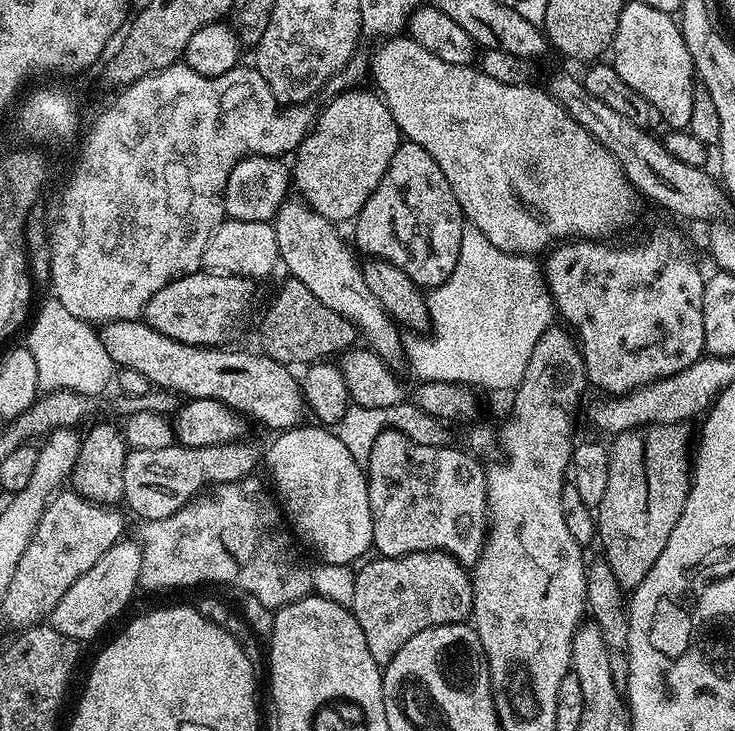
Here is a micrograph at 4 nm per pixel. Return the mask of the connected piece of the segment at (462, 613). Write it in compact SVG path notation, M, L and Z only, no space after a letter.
M380 556L375 558L369 564L361 563L359 565L360 573L354 576L352 580L352 598L350 601L350 611L355 616L356 621L362 626L362 630L366 634L366 646L370 646L370 654L374 658L374 662L381 666L386 666L394 658L394 654L398 654L398 650L402 650L402 646L410 638L414 638L416 634L423 628L430 628L435 624L459 624L467 621L472 614L472 576L467 571L456 570L460 572L404 572L405 557L402 556Z

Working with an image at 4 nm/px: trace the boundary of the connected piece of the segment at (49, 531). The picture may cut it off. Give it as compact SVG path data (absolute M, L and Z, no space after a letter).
M60 490L48 501L46 510L34 530L34 538L30 538L30 546L26 546L26 554L18 561L18 570L14 570L14 578L10 578L10 590L6 590L6 598L2 601L2 608L12 624L31 626L43 621L44 616L56 603L65 599L72 584L80 575L88 570L101 558L115 549L120 543L124 532L124 516L115 512L114 507L96 503L75 490Z

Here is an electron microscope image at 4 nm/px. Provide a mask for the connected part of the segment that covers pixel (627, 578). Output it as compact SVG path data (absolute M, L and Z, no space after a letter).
M649 424L643 428L630 428L627 432L617 432L611 437L608 450L608 481L604 503L598 509L598 528L608 539L606 559L621 589L637 588L646 578L666 542L670 538L670 530L678 522L688 501L690 487L690 456L688 460L688 444L680 440L679 424Z

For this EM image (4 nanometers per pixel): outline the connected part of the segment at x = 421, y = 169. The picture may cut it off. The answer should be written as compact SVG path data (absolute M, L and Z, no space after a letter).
M404 142L394 154L392 165L386 170L374 194L370 194L360 215L356 217L354 227L356 227L356 236L360 240L384 240L387 236L392 236L397 232L401 242L408 244L408 252L398 257L399 263L406 266L407 275L413 276L420 284L435 286L447 282L453 272L457 271L460 264L460 247L462 246L462 234L466 227L466 216L461 211L453 182L446 178L442 166L438 166L435 158L422 146Z

